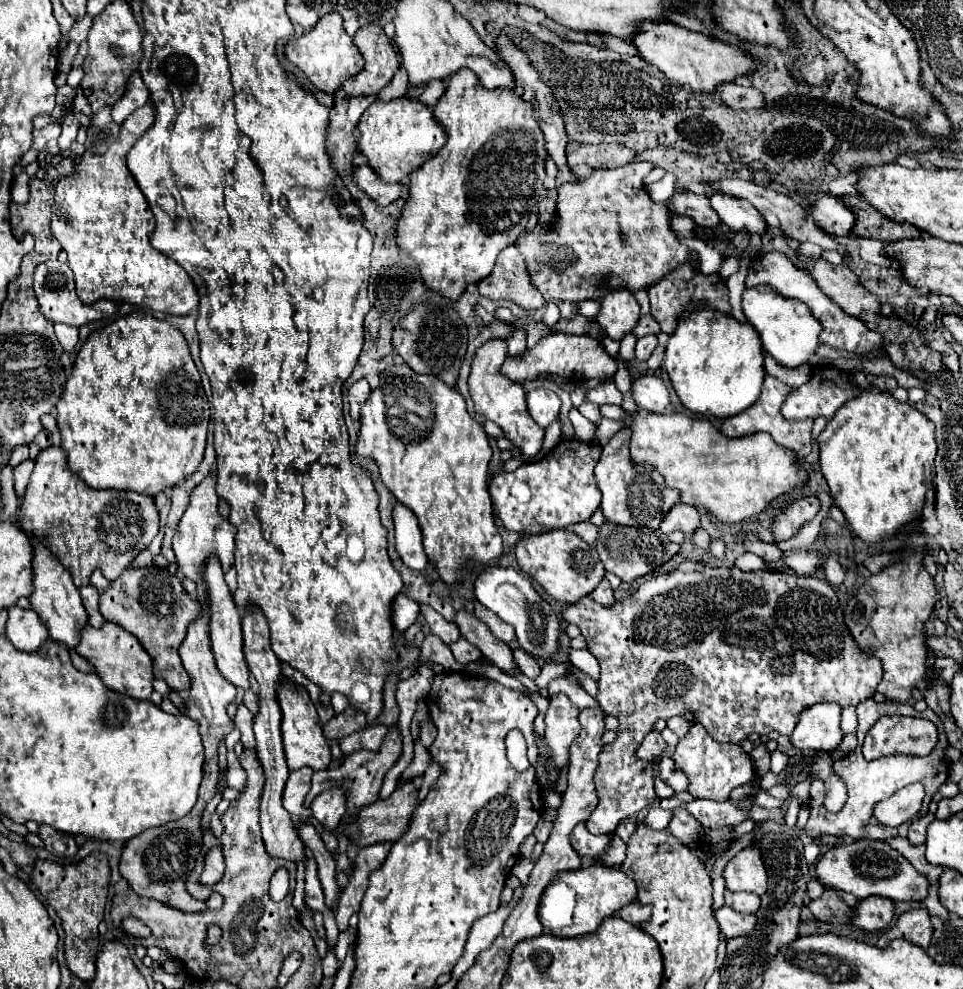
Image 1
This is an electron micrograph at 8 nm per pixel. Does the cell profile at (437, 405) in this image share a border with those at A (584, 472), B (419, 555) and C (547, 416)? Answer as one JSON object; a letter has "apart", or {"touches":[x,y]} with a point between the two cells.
{"A":{"touches":[492,505]},"B":{"touches":[419,526]},"C":"apart"}

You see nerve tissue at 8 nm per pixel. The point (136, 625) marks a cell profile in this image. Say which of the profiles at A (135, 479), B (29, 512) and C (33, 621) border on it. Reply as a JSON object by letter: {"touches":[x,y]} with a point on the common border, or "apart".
{"A":"apart","B":{"touches":[119,575]},"C":"apart"}

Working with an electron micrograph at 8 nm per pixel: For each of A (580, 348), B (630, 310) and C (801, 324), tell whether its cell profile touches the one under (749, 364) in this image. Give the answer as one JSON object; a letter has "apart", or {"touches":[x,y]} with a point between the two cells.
{"A":"apart","B":"apart","C":{"touches":[759,336]}}

